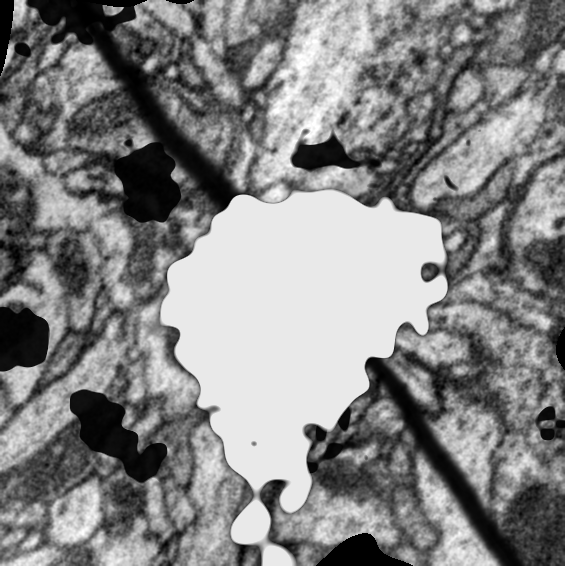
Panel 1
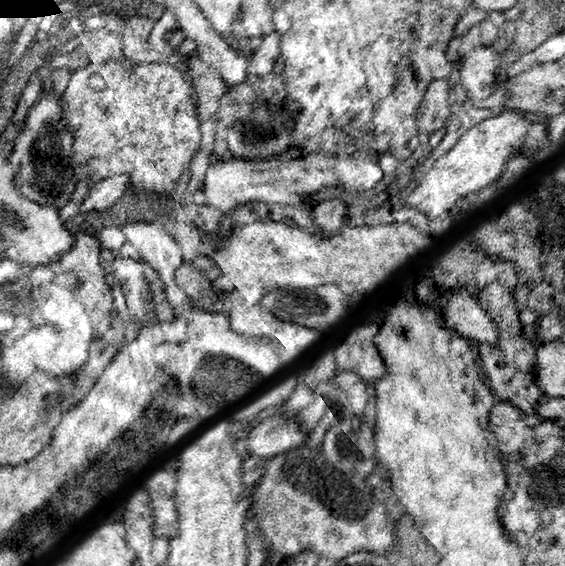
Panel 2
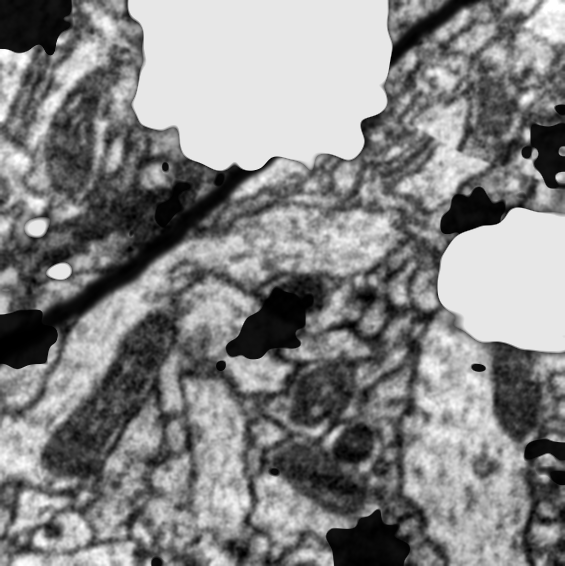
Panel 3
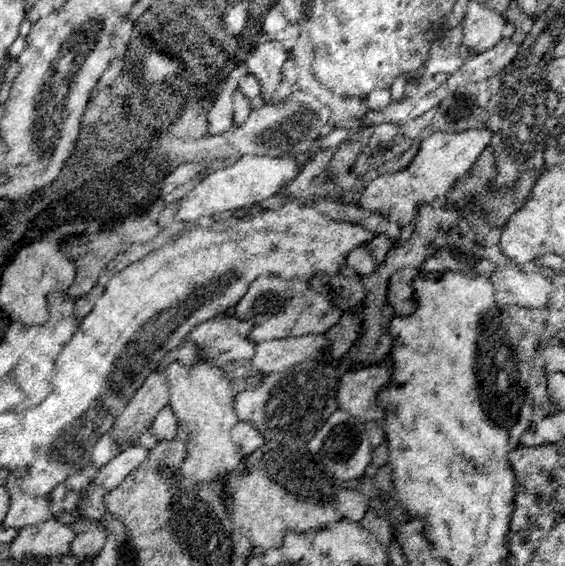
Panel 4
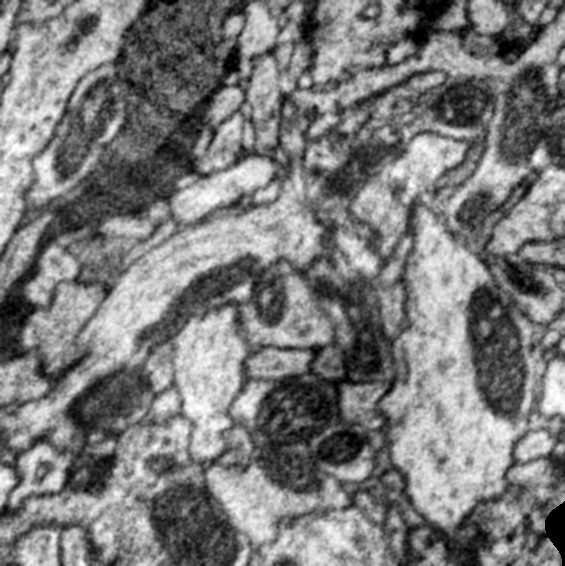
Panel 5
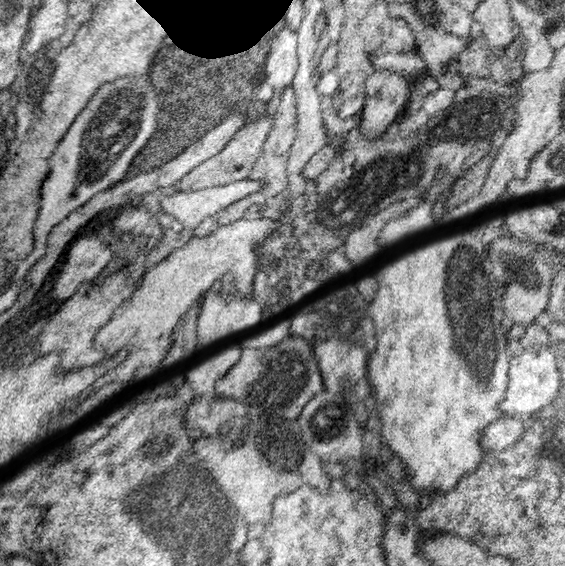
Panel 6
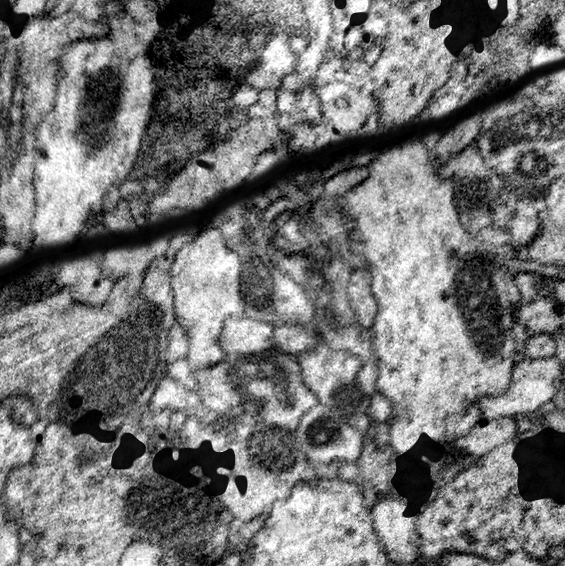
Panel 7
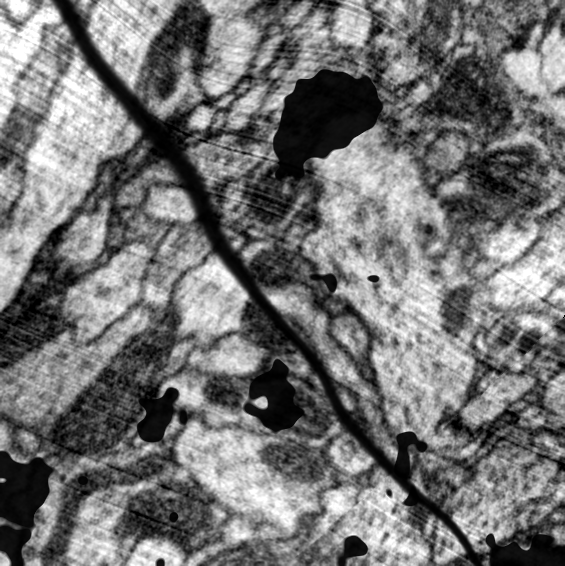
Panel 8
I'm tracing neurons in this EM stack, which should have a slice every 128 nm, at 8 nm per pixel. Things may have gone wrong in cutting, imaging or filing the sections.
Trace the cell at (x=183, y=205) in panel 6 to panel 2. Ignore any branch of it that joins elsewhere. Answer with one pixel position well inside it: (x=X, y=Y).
(x=285, y=184)

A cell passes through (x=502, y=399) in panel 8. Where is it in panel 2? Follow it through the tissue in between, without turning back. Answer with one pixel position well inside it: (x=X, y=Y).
(x=564, y=372)

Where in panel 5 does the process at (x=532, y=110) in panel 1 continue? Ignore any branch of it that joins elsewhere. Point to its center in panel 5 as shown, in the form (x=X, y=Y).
(x=386, y=204)

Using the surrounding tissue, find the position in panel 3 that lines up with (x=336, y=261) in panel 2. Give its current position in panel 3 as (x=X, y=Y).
(x=343, y=244)

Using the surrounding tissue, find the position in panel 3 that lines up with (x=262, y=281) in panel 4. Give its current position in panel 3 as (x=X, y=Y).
(x=272, y=276)

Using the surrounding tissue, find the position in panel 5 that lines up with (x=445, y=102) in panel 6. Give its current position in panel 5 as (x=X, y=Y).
(x=437, y=82)

